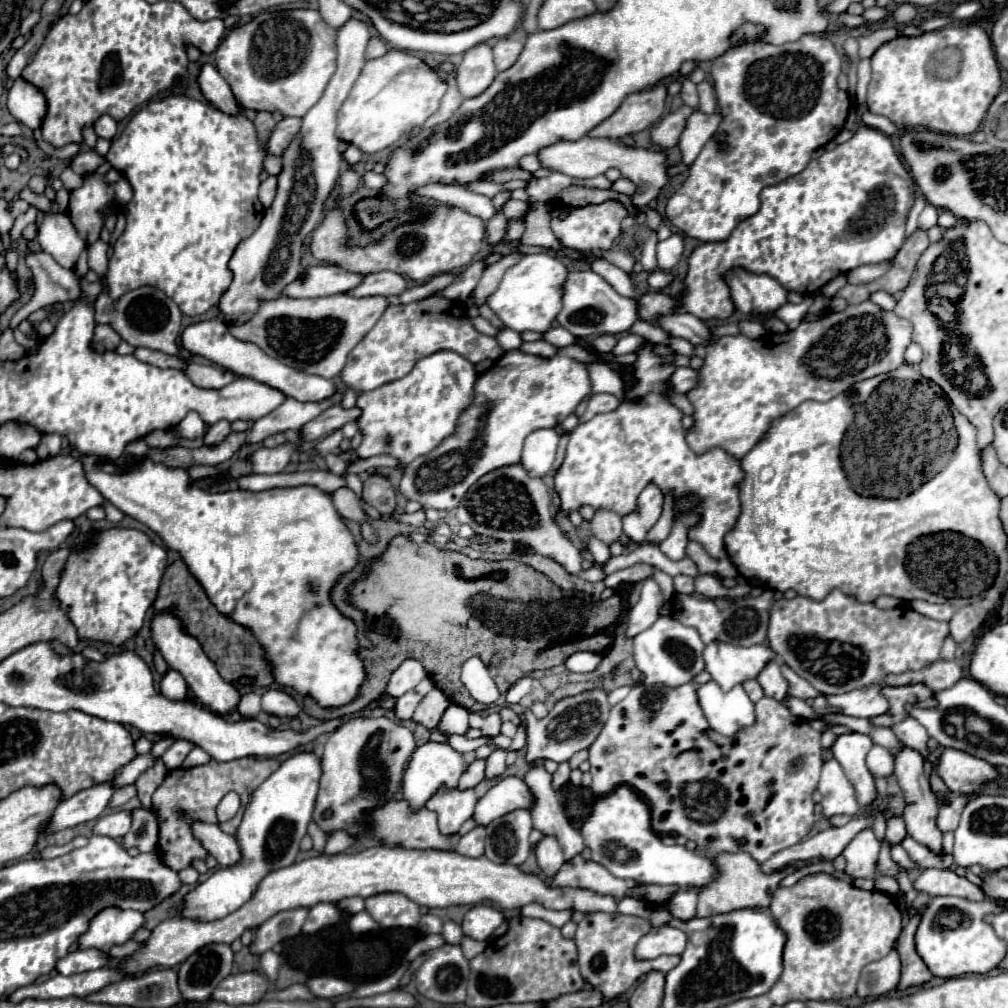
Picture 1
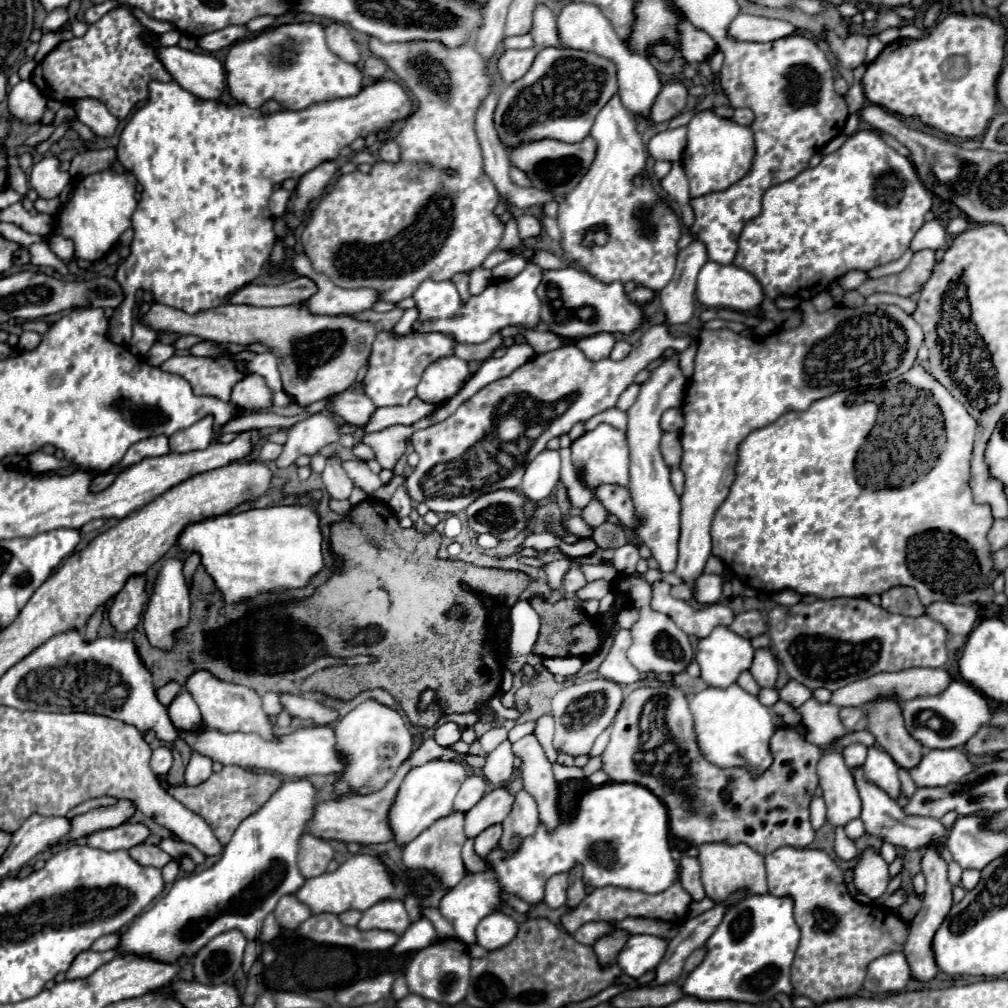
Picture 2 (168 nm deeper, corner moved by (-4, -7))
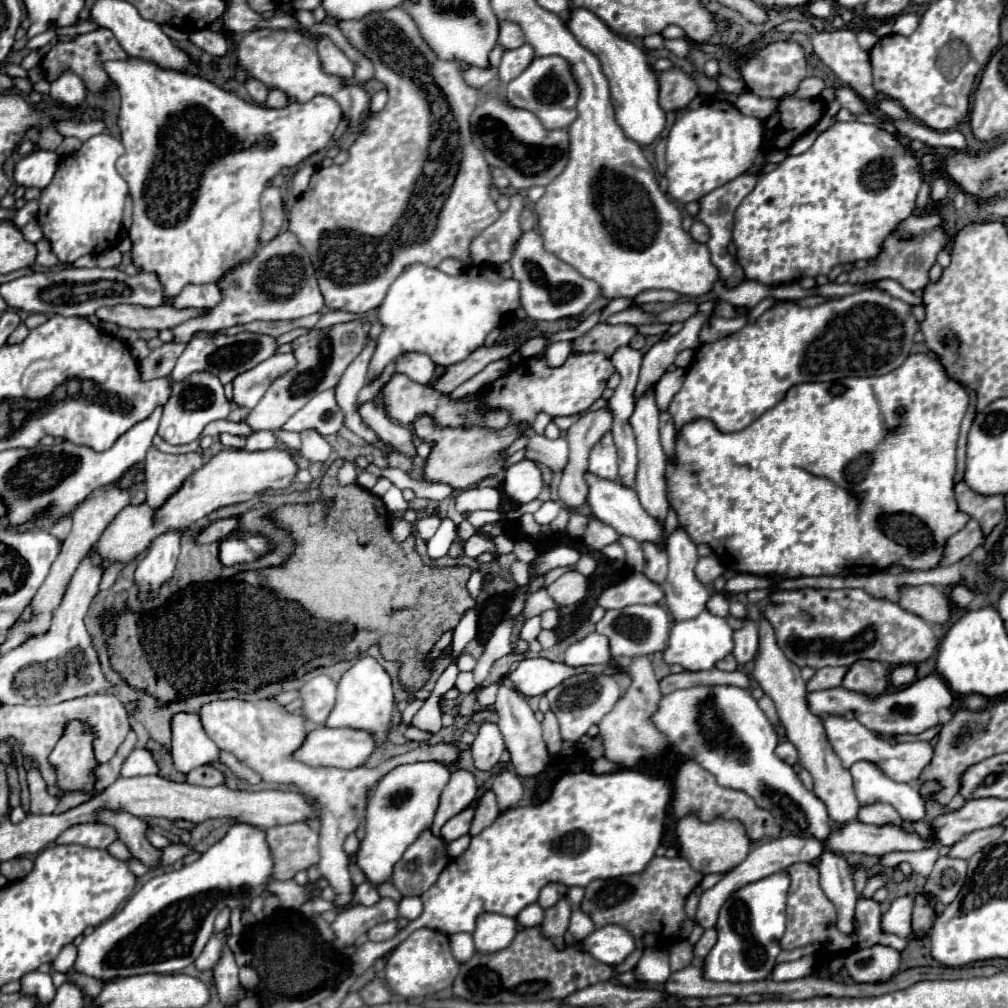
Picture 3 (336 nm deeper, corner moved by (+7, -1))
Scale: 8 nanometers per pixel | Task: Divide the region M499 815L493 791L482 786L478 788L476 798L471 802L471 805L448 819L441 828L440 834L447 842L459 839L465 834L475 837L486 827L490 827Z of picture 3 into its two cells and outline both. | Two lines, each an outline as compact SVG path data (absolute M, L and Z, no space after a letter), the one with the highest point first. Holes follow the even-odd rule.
M479 787L477 790L476 798L471 802L469 807L465 808L461 813L454 815L451 819L445 822L445 825L441 828L440 834L445 838L445 841L451 842L459 837L468 834L470 830L471 822L475 816L477 806L479 806L479 800L485 795L487 787Z
M487 788L483 798L479 800L479 806L477 806L475 811L475 816L471 822L468 835L471 837L479 835L479 833L484 831L486 827L490 827L491 824L494 823L495 819L499 817L499 815L500 812L495 795L493 794L493 791Z

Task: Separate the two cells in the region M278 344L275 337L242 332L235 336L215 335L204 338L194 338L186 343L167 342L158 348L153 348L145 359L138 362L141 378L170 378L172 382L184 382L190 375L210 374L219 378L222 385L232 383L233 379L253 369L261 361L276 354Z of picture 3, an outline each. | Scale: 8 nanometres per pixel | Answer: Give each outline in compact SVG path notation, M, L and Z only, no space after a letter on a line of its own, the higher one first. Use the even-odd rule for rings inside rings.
M242 332L235 336L215 335L194 338L189 341L187 348L178 357L170 379L172 382L184 382L190 375L206 373L219 378L220 383L225 386L232 383L237 375L253 369L261 361L276 354L277 348L275 337L248 332Z
M167 342L158 348L153 348L145 359L138 362L141 378L157 379L170 378L178 357L187 348L186 343Z

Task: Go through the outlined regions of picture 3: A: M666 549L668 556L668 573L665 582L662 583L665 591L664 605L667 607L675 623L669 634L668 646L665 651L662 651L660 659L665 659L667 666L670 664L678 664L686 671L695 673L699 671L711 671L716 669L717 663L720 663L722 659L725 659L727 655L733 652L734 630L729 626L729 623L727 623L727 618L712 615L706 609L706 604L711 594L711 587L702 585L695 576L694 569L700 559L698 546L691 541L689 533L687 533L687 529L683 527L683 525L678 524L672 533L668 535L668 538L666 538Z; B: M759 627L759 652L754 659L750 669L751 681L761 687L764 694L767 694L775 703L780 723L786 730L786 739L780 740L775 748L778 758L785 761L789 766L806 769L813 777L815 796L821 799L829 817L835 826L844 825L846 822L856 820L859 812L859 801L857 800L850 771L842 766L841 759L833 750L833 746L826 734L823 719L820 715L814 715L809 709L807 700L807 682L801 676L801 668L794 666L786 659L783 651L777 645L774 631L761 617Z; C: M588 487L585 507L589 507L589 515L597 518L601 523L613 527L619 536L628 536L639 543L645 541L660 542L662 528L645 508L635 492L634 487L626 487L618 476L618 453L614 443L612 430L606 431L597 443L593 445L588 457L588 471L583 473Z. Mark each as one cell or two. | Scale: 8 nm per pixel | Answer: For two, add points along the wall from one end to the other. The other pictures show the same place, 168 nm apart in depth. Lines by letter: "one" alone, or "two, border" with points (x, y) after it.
A: two, border (705, 608), (692, 618), (675, 622)
B: two, border (785, 739), (796, 749), (798, 764)
C: two, border (588, 471), (591, 470), (603, 478), (618, 479)

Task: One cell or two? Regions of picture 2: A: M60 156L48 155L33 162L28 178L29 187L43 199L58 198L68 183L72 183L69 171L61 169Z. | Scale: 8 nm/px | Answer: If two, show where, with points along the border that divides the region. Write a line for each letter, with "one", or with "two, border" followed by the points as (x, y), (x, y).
A: one

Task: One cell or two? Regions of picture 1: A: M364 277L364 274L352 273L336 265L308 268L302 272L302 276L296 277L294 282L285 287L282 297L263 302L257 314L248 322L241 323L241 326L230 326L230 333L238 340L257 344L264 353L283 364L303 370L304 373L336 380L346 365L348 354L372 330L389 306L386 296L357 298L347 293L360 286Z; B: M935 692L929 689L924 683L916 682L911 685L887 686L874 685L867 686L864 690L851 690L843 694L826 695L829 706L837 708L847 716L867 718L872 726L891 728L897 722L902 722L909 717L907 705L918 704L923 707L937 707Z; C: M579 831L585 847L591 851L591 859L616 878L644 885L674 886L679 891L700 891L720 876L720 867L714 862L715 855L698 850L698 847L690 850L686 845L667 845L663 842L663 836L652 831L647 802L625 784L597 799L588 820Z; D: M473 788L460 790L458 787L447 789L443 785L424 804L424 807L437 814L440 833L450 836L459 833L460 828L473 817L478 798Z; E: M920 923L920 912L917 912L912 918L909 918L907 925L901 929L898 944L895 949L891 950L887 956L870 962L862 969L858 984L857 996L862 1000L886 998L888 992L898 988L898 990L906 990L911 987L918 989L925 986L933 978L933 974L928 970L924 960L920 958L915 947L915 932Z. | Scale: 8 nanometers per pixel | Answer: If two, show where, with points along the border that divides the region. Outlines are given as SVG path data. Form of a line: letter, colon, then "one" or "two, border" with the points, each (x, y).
A: two, border (346, 293), (304, 297), (302, 299), (283, 295)
B: two, border (881, 685), (879, 691), (885, 698), (888, 707), (882, 713), (873, 715), (869, 719)
C: one
D: one
E: two, border (895, 948), (900, 961), (900, 976), (897, 987)

